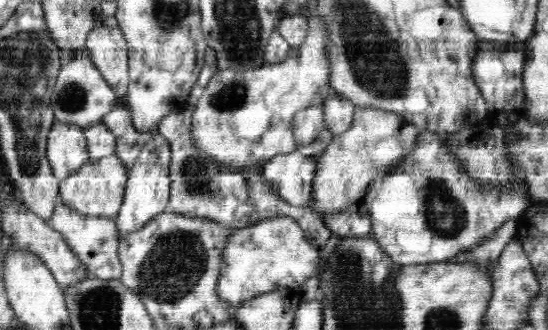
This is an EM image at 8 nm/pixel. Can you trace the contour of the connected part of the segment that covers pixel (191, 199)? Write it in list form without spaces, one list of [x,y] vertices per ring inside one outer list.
[[[208,47],[204,56],[204,63],[200,70],[197,83],[193,86],[186,107],[179,113],[169,113],[161,119],[154,131],[165,139],[171,147],[171,162],[169,162],[170,205],[177,213],[187,214],[193,218],[208,218],[219,222],[227,229],[247,228],[259,221],[275,217],[291,217],[298,222],[298,226],[305,233],[309,244],[321,250],[331,236],[331,230],[326,228],[323,218],[319,217],[311,207],[295,206],[281,199],[267,181],[263,181],[261,172],[264,163],[252,164],[247,170],[231,169],[217,165],[213,157],[201,153],[195,143],[191,141],[191,120],[195,112],[197,101],[203,96],[211,77],[217,72],[217,57],[215,49]]]

